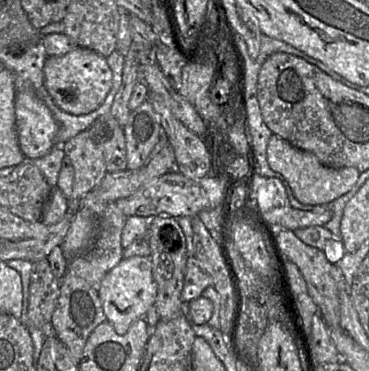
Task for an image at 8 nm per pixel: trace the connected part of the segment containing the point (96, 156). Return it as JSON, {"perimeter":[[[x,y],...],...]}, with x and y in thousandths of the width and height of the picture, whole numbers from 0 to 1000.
{"perimeter":[[[222,353],[165,391],[201,450],[192,536],[214,536],[260,507],[293,466],[276,404]]]}

